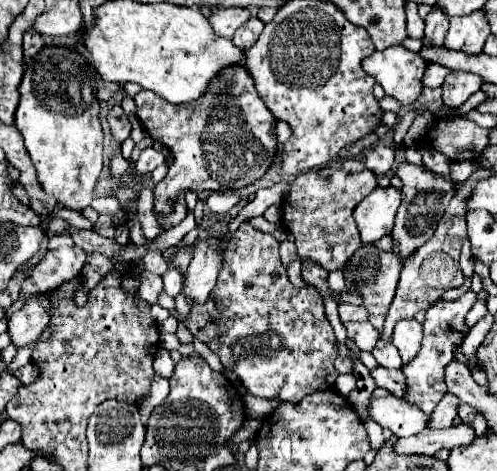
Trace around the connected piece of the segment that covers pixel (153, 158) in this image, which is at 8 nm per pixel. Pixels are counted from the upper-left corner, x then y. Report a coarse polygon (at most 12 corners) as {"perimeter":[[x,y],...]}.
{"perimeter":[[142,149],[136,171],[148,175],[164,163],[162,151]]}

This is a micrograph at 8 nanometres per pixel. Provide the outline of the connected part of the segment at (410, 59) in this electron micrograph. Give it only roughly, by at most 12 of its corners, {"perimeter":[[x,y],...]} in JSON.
{"perimeter":[[402,45],[374,51],[362,69],[386,95],[412,105],[426,63]]}

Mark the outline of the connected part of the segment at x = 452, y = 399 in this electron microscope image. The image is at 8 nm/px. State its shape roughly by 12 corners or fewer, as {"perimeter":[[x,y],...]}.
{"perimeter":[[446,395],[430,415],[428,429],[460,423],[456,395]]}

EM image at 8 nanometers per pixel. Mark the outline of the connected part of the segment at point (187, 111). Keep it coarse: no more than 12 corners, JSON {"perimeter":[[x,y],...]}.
{"perimeter":[[246,67],[196,103],[152,91],[136,115],[172,165],[154,187],[238,191],[276,151],[276,119]]}

